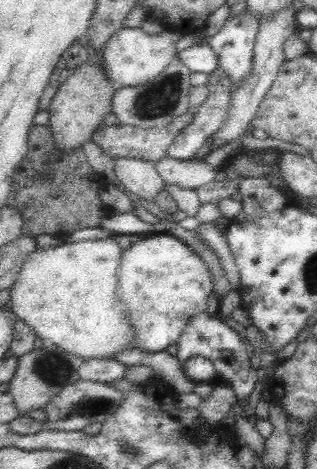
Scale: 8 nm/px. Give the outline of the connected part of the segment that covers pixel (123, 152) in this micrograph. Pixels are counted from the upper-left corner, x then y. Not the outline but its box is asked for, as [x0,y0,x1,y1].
[91,108,196,164]

